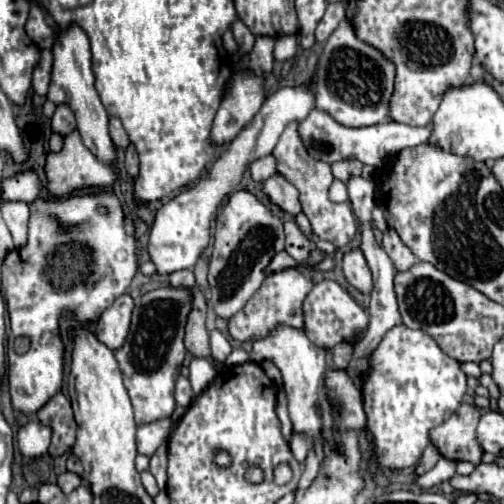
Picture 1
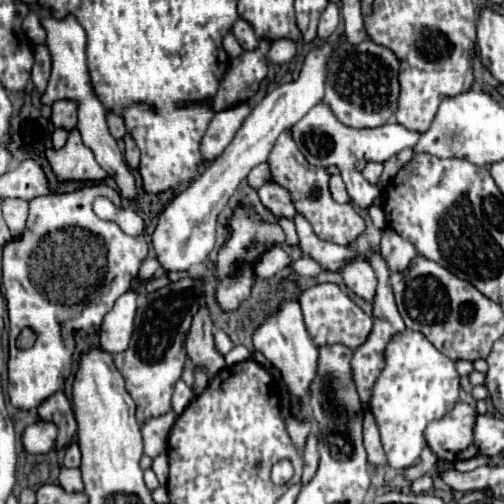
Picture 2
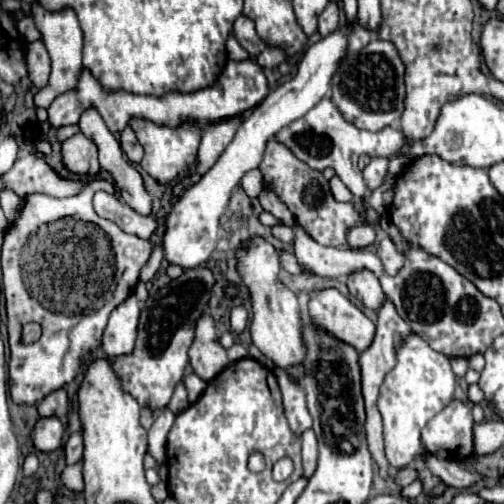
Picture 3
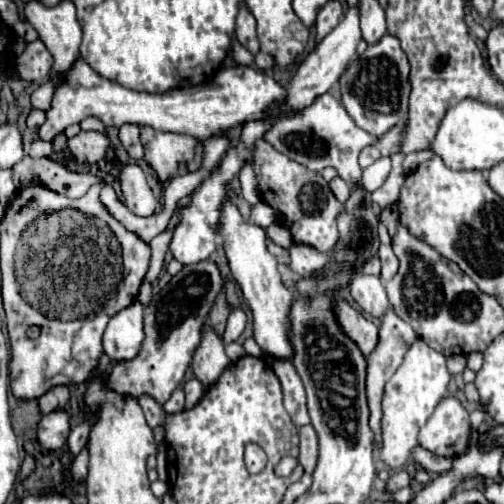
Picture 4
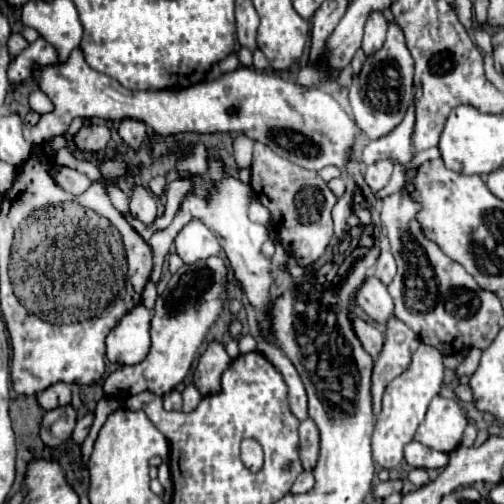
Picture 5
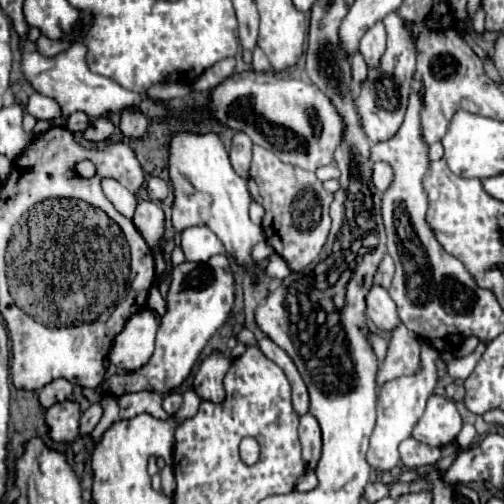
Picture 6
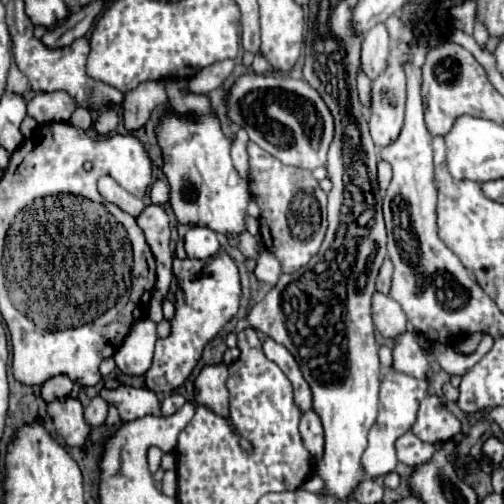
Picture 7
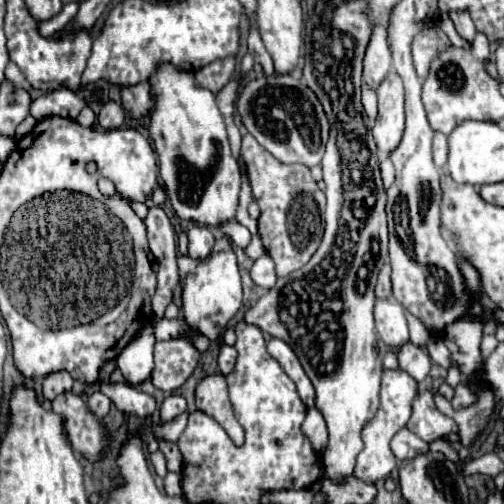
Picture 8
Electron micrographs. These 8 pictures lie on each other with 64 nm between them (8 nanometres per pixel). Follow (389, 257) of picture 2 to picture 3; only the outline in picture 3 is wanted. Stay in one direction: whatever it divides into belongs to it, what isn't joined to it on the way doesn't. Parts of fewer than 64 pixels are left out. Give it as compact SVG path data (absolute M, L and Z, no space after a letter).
M386 236L378 244L378 256L384 264L384 272L390 274L390 276L394 276L404 266L404 260L406 260L406 254L394 244L394 240L390 236Z

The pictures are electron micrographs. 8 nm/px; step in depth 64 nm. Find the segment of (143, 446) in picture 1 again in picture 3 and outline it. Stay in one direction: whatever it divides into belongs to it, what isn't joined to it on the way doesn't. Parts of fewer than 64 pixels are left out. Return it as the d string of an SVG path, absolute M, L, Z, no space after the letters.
M162 410L156 414L154 424L147 431L148 436L148 454L154 456L154 460L160 464L160 460L166 458L166 443L168 432L174 424L176 414L172 410Z

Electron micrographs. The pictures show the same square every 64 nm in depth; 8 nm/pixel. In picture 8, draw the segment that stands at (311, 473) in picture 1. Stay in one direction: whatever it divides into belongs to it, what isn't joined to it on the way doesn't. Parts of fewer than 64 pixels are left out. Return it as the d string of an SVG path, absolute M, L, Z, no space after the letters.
M310 408L306 412L306 418L304 418L304 424L302 424L302 432L306 434L306 438L310 440L314 452L322 454L326 444L328 444L328 430L326 430L326 422L324 418L320 416L320 412L316 408Z

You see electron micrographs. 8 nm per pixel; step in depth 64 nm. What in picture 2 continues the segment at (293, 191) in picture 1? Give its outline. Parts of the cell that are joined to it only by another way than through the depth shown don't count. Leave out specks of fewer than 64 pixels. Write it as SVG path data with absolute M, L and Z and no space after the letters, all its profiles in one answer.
M268 180L262 188L258 188L258 196L260 196L262 204L268 210L272 210L276 216L286 216L286 218L296 216L296 208L290 198L290 192L284 186L280 186L278 182Z

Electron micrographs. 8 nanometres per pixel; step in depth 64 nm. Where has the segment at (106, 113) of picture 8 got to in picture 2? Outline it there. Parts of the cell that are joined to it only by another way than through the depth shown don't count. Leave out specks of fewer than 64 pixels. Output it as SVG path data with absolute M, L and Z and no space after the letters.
M76 128L70 132L64 148L46 148L45 156L58 182L104 182L108 178L108 172L98 166Z

